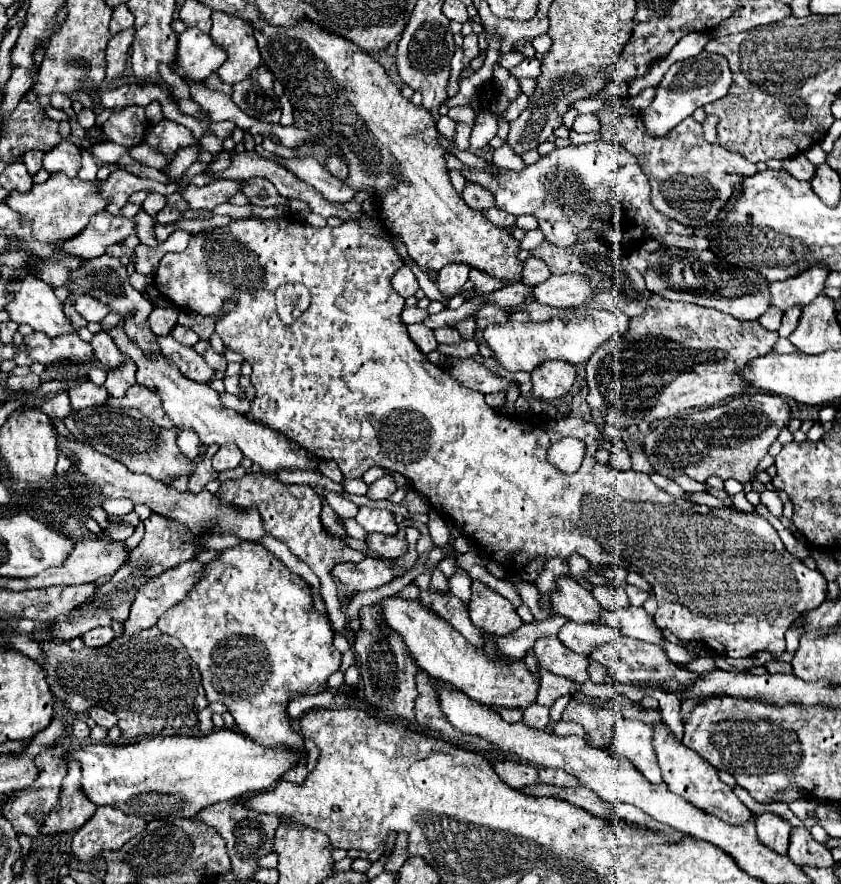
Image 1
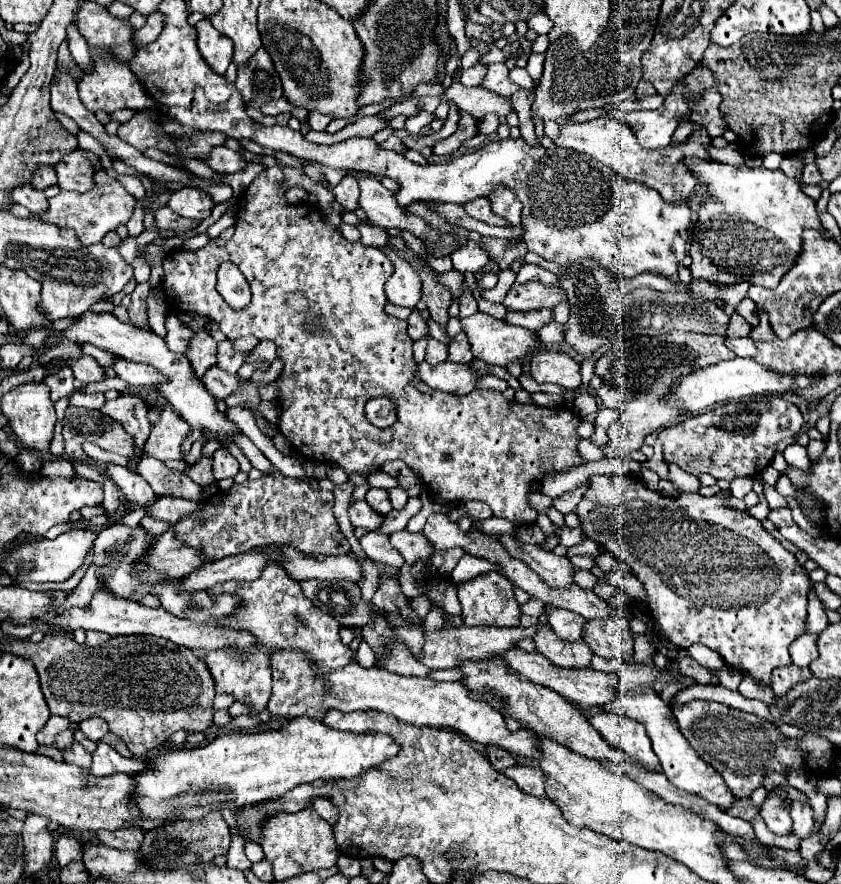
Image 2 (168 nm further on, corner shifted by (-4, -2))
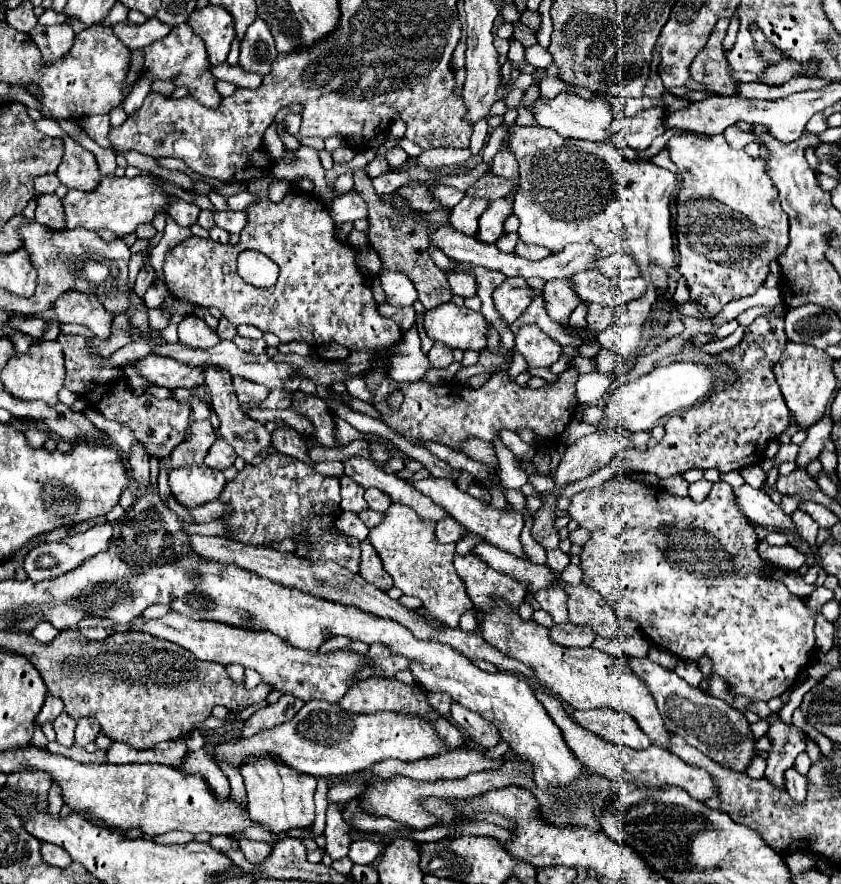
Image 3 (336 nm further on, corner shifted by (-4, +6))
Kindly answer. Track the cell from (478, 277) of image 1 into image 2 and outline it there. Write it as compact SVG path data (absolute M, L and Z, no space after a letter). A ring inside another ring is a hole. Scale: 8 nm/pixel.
M531 263L523 265L517 273L517 279L515 279L515 283L527 283L527 281L541 281L545 285L559 285L553 273L549 273L547 269L539 267L539 265L531 265Z

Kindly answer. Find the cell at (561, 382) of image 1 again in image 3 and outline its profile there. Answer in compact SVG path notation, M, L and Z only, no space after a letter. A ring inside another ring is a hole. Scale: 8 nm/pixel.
M525 325L515 335L515 351L525 357L529 367L551 367L561 355L561 345L537 325Z

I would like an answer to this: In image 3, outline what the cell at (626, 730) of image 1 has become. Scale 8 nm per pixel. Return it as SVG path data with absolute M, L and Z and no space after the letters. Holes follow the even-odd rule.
M599 707L599 709L587 709L587 711L571 711L569 715L577 725L585 727L587 731L615 745L631 747L631 749L645 749L651 745L649 737L641 731L637 721L625 711Z

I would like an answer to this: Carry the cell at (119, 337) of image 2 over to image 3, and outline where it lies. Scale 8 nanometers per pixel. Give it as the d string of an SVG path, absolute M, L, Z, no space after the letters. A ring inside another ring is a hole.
M65 291L53 307L27 317L39 317L45 321L61 321L61 323L79 323L89 327L99 339L107 339L111 333L113 315L105 311L101 301L93 293L79 293L79 291Z

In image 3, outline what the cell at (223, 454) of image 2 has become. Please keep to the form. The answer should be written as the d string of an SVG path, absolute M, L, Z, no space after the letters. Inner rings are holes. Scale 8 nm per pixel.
M221 437L211 445L207 457L205 457L205 465L211 467L211 469L217 469L217 471L223 471L227 467L233 465L235 461L235 451L233 447L229 447L229 443L225 443Z

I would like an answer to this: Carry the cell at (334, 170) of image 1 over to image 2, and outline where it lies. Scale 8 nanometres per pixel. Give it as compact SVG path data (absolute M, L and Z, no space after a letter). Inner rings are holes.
M345 175L345 177L341 179L341 183L337 186L323 186L333 194L333 197L335 197L335 199L337 199L337 201L347 209L347 211L355 211L355 209L357 209L357 195L359 195L359 187L357 187L357 179L355 179L353 175Z

